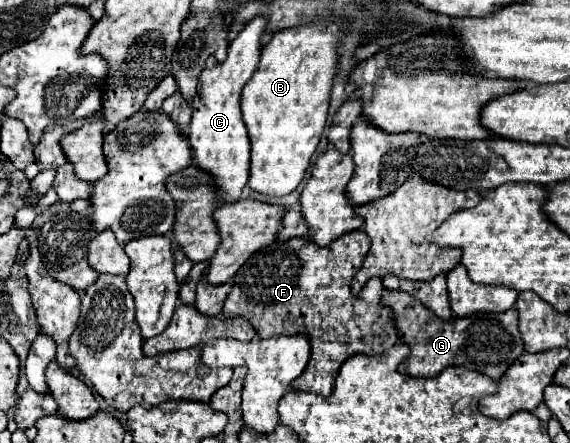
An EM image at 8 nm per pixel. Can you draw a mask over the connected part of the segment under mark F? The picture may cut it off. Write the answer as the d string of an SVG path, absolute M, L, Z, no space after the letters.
M356 229L350 231L338 239L334 239L330 245L320 247L308 237L292 237L286 241L276 241L260 251L256 251L234 275L234 287L230 295L224 301L224 315L226 317L246 317L256 333L264 337L276 337L276 335L292 335L292 333L306 333L310 335L312 345L312 357L308 361L308 367L304 373L292 381L292 389L298 391L314 391L320 395L328 395L334 387L334 379L338 375L340 365L358 353L364 355L378 355L388 351L396 341L396 327L392 327L392 311L380 303L382 299L382 279L372 277L366 287L360 291L360 295L350 293L350 281L354 277L354 271L362 267L362 259L366 257L370 247L370 239L364 231Z

